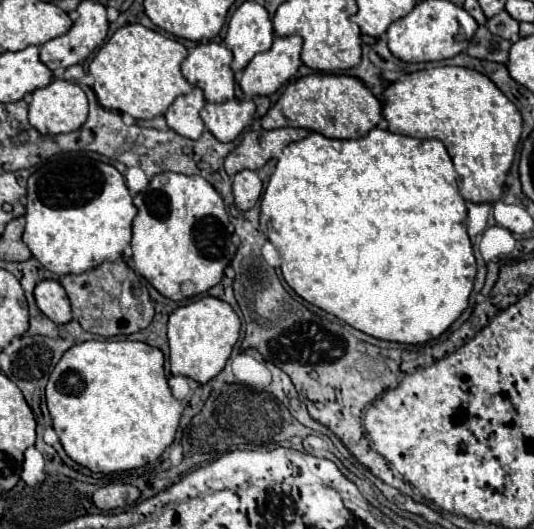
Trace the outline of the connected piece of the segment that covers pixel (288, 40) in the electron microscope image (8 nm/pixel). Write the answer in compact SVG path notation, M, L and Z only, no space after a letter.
M289 35L289 37L275 37L273 45L265 53L257 53L249 65L243 71L243 77L239 81L241 89L245 95L271 95L275 93L281 85L285 85L301 67L301 47L303 39L299 35Z

